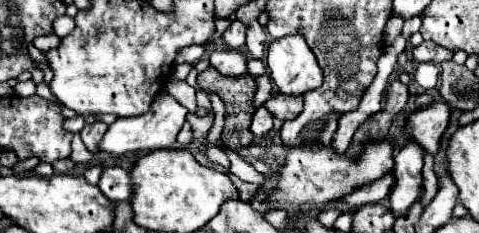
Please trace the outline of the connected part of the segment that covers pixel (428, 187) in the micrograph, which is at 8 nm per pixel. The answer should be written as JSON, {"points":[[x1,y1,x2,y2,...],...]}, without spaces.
{"points":[[427,151,424,152,424,166,422,169,424,194,420,199,423,207,426,207,435,197,438,191,438,181,434,172,434,157]]}

